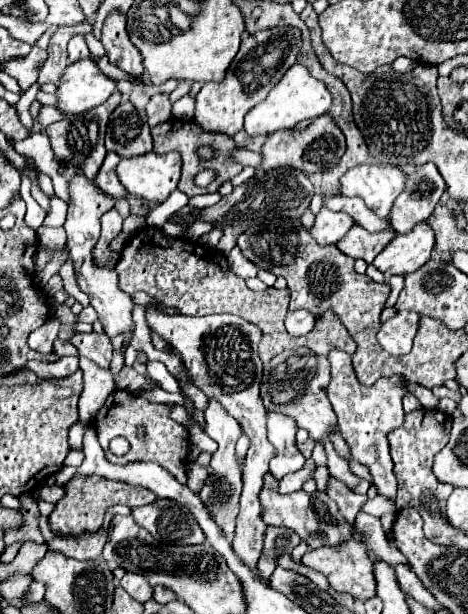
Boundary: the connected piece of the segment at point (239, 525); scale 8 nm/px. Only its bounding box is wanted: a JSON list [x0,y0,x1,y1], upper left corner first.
[146,305,276,573]

